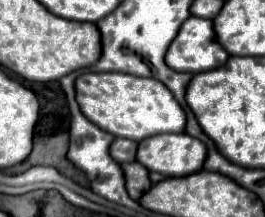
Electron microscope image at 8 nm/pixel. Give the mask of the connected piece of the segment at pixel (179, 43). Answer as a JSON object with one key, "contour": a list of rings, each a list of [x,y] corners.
{"contour":[[[190,16],[166,52],[166,64],[178,72],[206,72],[226,64],[230,54],[218,44],[208,18]]]}

